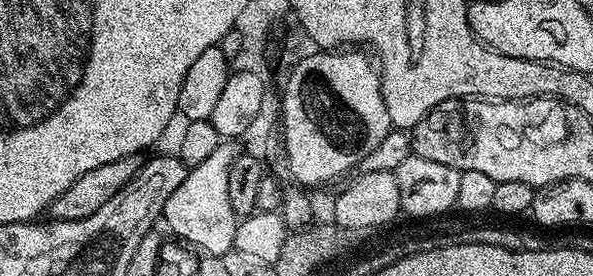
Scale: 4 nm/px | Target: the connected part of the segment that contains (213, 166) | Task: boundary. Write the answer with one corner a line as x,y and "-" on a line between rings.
223,140
203,164
188,167
183,184
171,192
171,200
167,200
163,222
174,230
176,237
190,247
202,246
209,254
223,256
233,249
235,228
239,216
231,208
231,196
227,192
227,180
231,168
239,153
238,143
233,140

